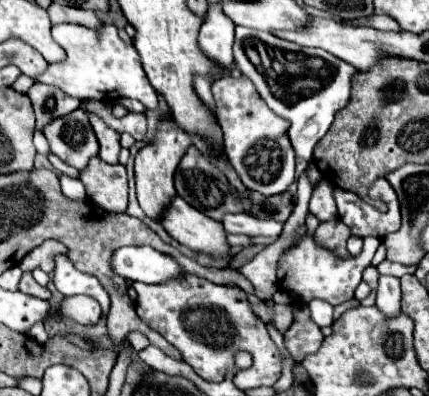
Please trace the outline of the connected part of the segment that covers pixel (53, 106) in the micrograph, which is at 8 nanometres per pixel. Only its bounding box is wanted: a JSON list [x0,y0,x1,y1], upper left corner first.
[26,83,82,129]

